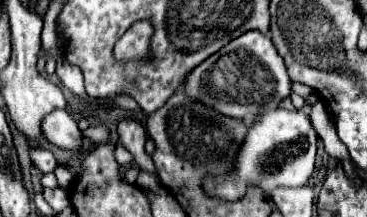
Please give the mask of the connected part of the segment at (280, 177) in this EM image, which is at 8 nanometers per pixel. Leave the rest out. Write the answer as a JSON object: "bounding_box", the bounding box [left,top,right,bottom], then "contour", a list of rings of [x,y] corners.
{"bounding_box":[205,109,317,199],"contour":[[[273,109],[257,117],[253,129],[247,133],[247,141],[243,149],[239,149],[239,159],[235,169],[229,175],[213,177],[205,181],[205,189],[209,195],[219,195],[223,199],[239,199],[243,197],[249,183],[259,185],[265,195],[269,197],[271,189],[283,185],[307,185],[309,177],[313,175],[315,163],[315,147],[317,147],[317,133],[311,125],[309,115],[303,111],[287,111],[287,109]]]}

